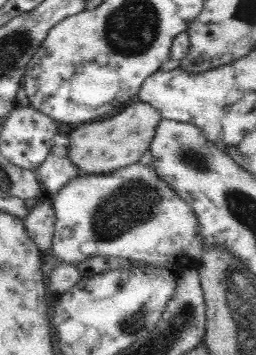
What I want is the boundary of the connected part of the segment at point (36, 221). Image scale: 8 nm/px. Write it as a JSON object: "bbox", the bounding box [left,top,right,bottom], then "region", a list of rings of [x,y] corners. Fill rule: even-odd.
{"bbox":[23,198,56,253],"region":[[[38,198],[30,203],[29,213],[23,222],[25,222],[25,232],[29,238],[43,253],[46,253],[51,247],[55,233],[56,215],[53,207],[43,198]]]}

